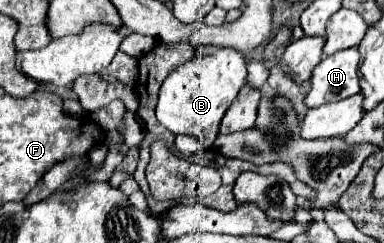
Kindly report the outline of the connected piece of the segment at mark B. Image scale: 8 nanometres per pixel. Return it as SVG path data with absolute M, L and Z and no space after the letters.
M220 48L216 54L180 64L162 84L156 118L172 134L194 136L204 148L210 148L218 136L220 120L246 82L246 60L234 48Z

